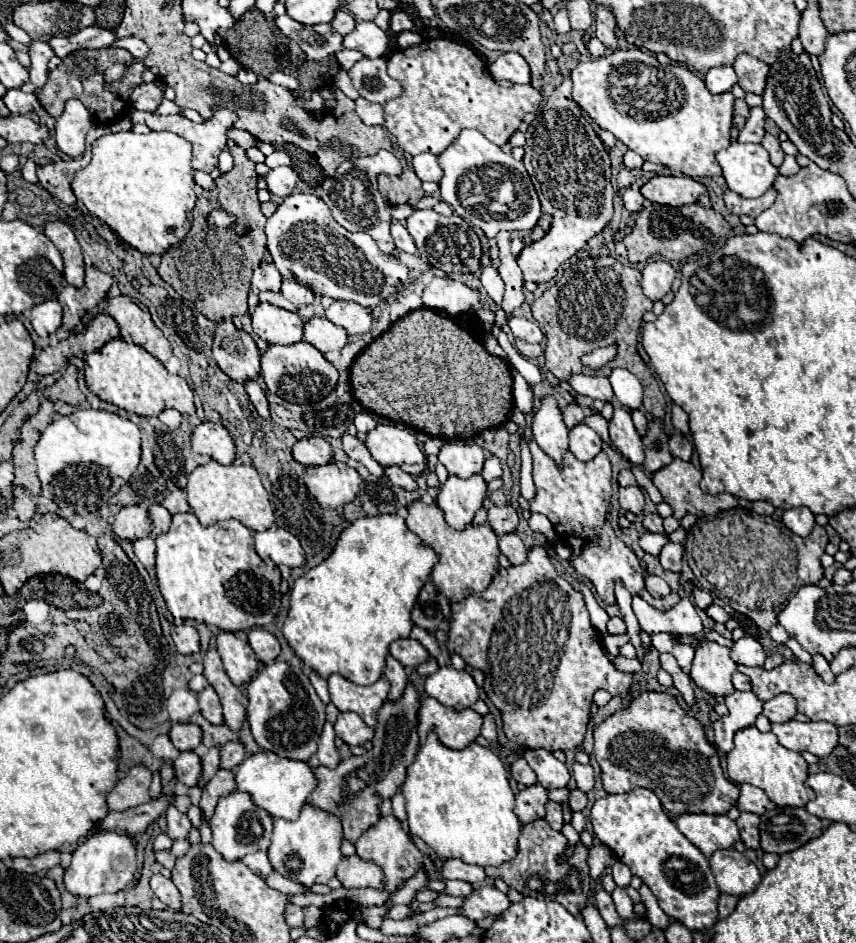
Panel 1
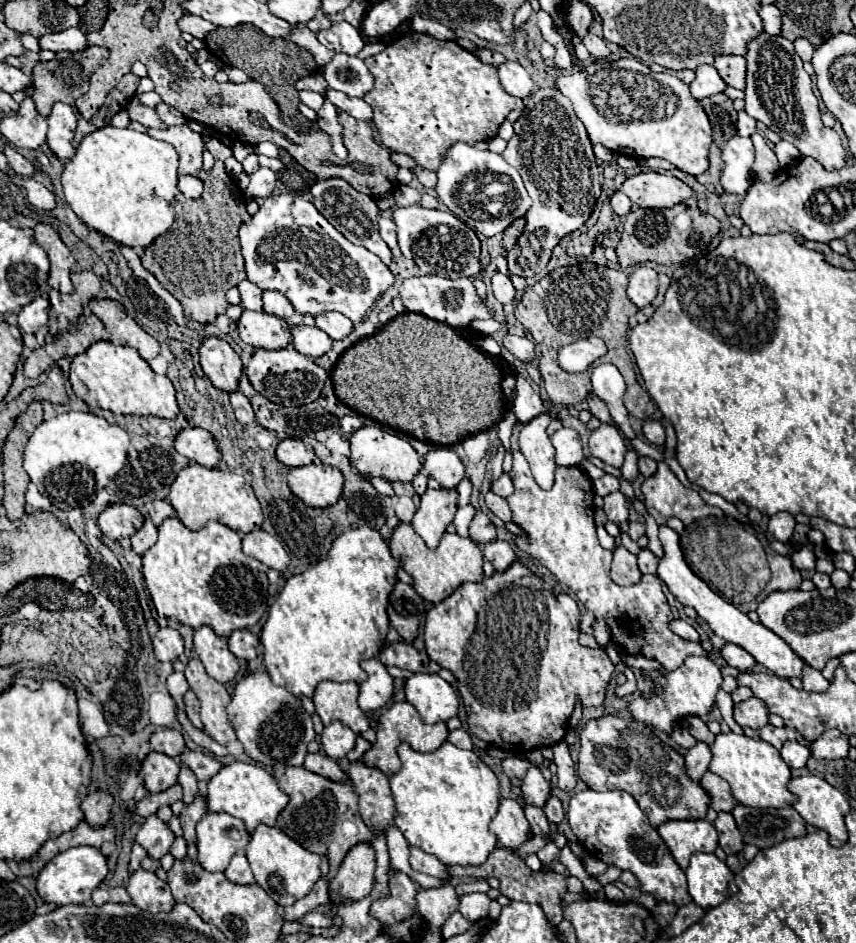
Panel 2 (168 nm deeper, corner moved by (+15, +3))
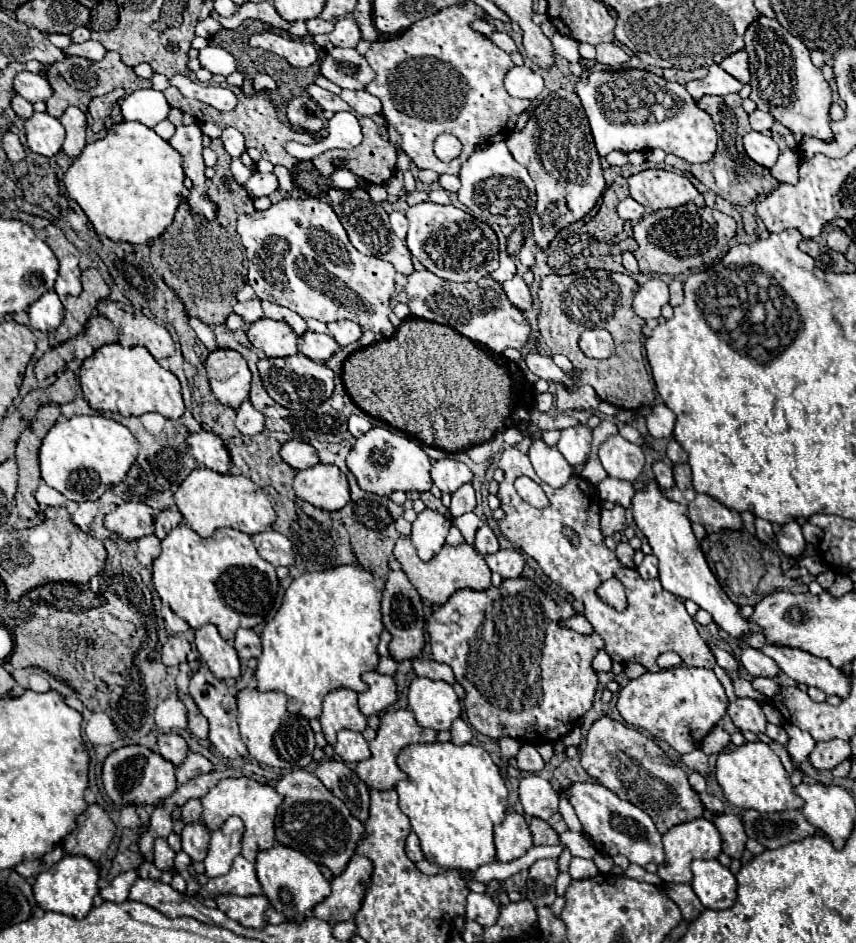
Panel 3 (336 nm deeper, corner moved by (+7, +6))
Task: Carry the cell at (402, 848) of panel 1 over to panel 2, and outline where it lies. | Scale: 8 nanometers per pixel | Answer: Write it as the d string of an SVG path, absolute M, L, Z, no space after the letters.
M357 843L345 855L341 867L329 883L329 889L339 897L359 901L373 889L375 867L375 849L371 843Z

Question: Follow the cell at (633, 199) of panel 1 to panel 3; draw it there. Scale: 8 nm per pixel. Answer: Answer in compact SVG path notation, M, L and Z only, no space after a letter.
M631 196L621 200L619 206L617 206L617 214L623 218L623 220L631 220L631 222L637 222L643 218L645 214L645 206L641 206L639 202L635 202Z

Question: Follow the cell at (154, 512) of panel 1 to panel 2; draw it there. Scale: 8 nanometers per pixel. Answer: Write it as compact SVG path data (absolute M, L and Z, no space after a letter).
M147 515L143 527L131 537L131 545L133 545L133 549L135 549L139 555L143 555L155 541L157 541L157 527L153 525L151 517Z

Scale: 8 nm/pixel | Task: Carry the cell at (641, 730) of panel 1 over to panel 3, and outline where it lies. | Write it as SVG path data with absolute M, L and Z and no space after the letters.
M607 716L593 722L587 732L585 750L581 754L581 766L591 778L615 792L619 798L651 814L651 820L661 834L665 834L675 824L691 822L703 816L703 804L699 802L697 792L689 786L687 774L667 758L653 738L643 736L633 726L615 722Z

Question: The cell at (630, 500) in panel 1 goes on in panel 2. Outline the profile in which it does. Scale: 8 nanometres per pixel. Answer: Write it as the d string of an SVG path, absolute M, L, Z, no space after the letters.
M613 491L613 493L605 495L603 509L605 509L609 521L613 521L617 525L627 523L627 519L629 519L629 501L621 491Z

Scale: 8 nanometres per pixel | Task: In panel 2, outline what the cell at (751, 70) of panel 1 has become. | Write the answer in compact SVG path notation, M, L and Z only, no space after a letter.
M719 55L715 59L715 69L719 71L721 79L735 89L745 89L745 71L747 71L747 63L745 57L737 57L737 55Z

